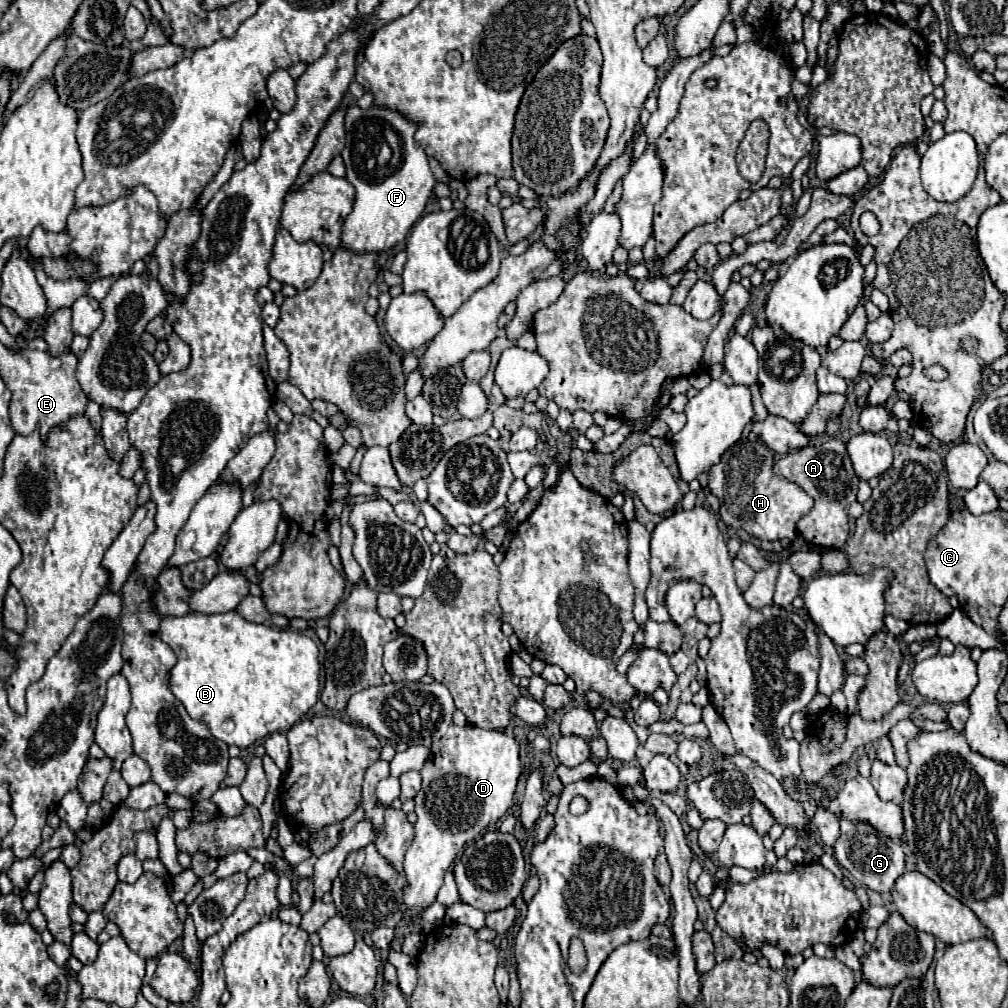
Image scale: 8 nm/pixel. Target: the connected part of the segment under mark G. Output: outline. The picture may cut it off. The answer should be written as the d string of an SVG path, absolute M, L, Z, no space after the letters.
M840 818L840 838L834 844L836 860L846 868L860 884L868 886L874 892L890 892L892 884L904 874L904 852L900 844L894 844L888 836L876 832L868 824L854 824Z

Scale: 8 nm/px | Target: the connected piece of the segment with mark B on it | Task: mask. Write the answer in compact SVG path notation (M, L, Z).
M224 612L224 614L186 614L186 616L180 616L180 618L174 618L174 616L168 616L168 618L162 618L162 624L160 624L160 638L174 650L174 654L178 656L178 662L176 666L170 670L170 690L174 692L174 696L184 704L186 712L194 718L194 720L200 720L200 722L208 722L208 728L212 732L212 736L216 736L218 740L226 742L226 744L234 744L238 748L248 748L252 744L258 744L262 742L268 734L272 732L284 732L284 730L290 730L318 700L318 692L320 692L320 662L318 662L318 646L316 642L306 636L302 632L297 632L291 629L284 630L284 628L278 628L276 626L267 626L266 624L254 624L254 622L248 622L244 618L238 616L238 612Z

